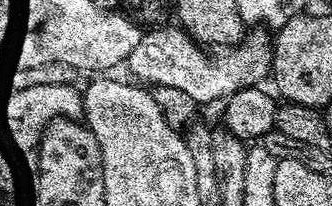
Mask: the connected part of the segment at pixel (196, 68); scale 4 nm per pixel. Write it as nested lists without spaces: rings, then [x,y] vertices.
[[[185,28],[183,29],[166,29],[163,33],[156,34],[154,41],[147,40],[137,54],[136,62],[138,61],[139,75],[144,80],[151,81],[155,87],[176,87],[177,90],[186,91],[188,95],[192,95],[192,99],[199,103],[205,103],[205,101],[214,101],[217,97],[229,99],[239,89],[261,86],[263,84],[262,80],[269,75],[270,71],[272,73],[271,54],[269,57],[262,45],[242,43],[229,51],[219,52],[222,53],[219,57],[209,57],[206,54],[209,52]]]

